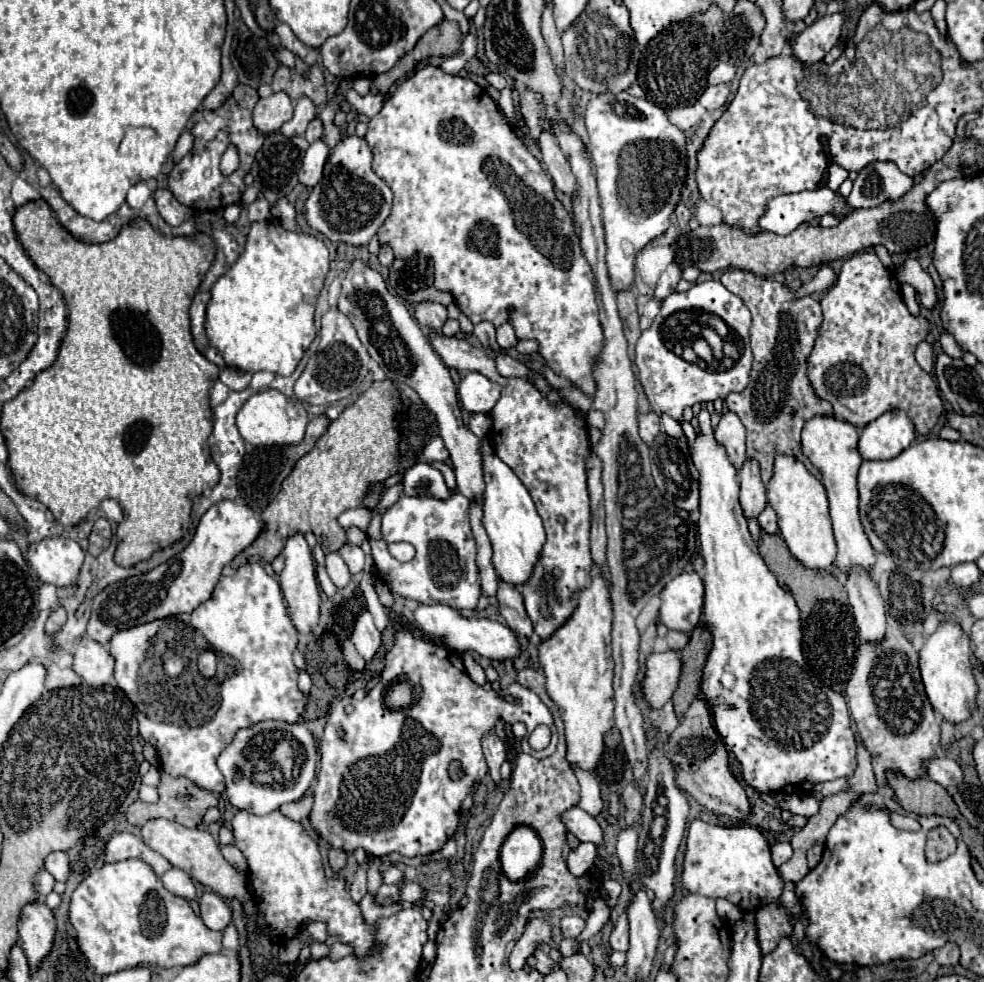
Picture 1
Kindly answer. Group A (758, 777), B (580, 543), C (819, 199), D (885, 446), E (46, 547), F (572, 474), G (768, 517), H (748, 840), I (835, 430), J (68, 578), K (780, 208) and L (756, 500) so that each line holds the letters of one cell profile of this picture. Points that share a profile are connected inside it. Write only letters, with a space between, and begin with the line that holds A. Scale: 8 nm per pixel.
A
B F
C K
D
E J
G
H
I
L

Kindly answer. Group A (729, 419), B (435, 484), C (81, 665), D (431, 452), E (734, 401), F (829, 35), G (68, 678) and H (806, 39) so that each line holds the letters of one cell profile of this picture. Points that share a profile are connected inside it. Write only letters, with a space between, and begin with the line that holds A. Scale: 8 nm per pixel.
A
B
C
D
E
F H
G

